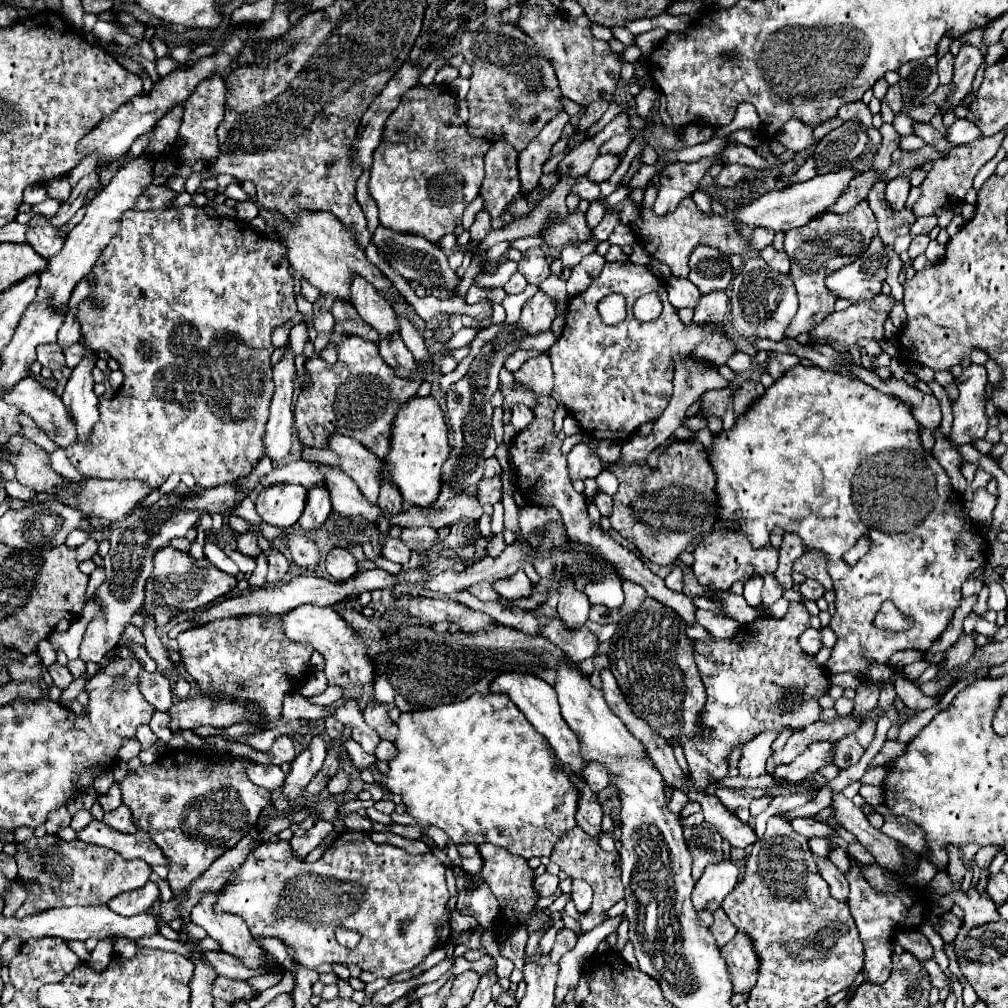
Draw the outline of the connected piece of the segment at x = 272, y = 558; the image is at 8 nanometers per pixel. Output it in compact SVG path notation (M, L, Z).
M271 548L269 550L269 574L267 574L267 582L269 584L277 584L283 580L283 576L289 570L289 562L287 556L279 550L279 548Z

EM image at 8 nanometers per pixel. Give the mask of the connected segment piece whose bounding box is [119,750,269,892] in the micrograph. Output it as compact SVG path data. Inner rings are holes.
M171 750L163 756L149 766L141 766L137 772L129 772L119 788L137 830L147 832L169 858L171 868L167 882L171 890L181 892L189 888L191 880L203 874L221 852L233 848L245 832L257 824L263 808L269 806L269 790L259 788L245 774L244 763L251 760L248 757L229 762L215 754L189 754L185 750Z

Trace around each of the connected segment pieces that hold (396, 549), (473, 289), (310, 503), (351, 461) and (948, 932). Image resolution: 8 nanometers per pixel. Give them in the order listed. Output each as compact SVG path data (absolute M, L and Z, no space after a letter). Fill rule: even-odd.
M389 538L383 546L383 556L387 560L399 562L399 564L407 564L407 560L411 558L411 548L401 540L401 538Z
M472 285L465 296L465 300L467 304L472 305L478 303L484 298L488 298L489 300L496 304L498 303L496 300L498 296L499 298L502 299L504 298L503 288L485 289L478 287L476 285Z
M325 486L309 488L307 506L303 510L303 516L299 518L299 526L305 530L319 530L323 526L323 522L329 518L331 510L333 508L331 508L329 492Z
M341 434L329 436L327 446L341 458L339 468L355 480L361 494L365 494L371 504L377 504L381 488L381 460L363 444L357 444L357 440Z
M951 912L943 914L941 918L943 918L943 926L941 926L939 934L941 934L941 938L943 938L945 942L953 942L953 940L957 938L957 934L959 934L961 926L963 926L963 920L961 920L961 918L957 918L957 916L953 916Z

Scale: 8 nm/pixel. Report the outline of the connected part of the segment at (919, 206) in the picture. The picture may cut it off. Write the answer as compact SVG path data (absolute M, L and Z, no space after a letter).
M999 132L999 134L989 136L989 138L977 138L977 140L973 140L971 144L953 146L947 158L935 160L935 162L933 162L933 168L929 170L927 178L925 178L923 184L921 184L923 194L921 194L921 198L917 200L917 204L913 206L915 216L931 216L931 214L935 214L937 208L945 208L945 206L951 206L951 204L955 204L955 202L963 202L967 190L969 190L971 184L973 184L975 174L979 172L979 168L981 168L985 162L989 162L989 160L995 156L995 152L997 152L999 146L1001 146L1003 136L1005 136L1005 134Z

